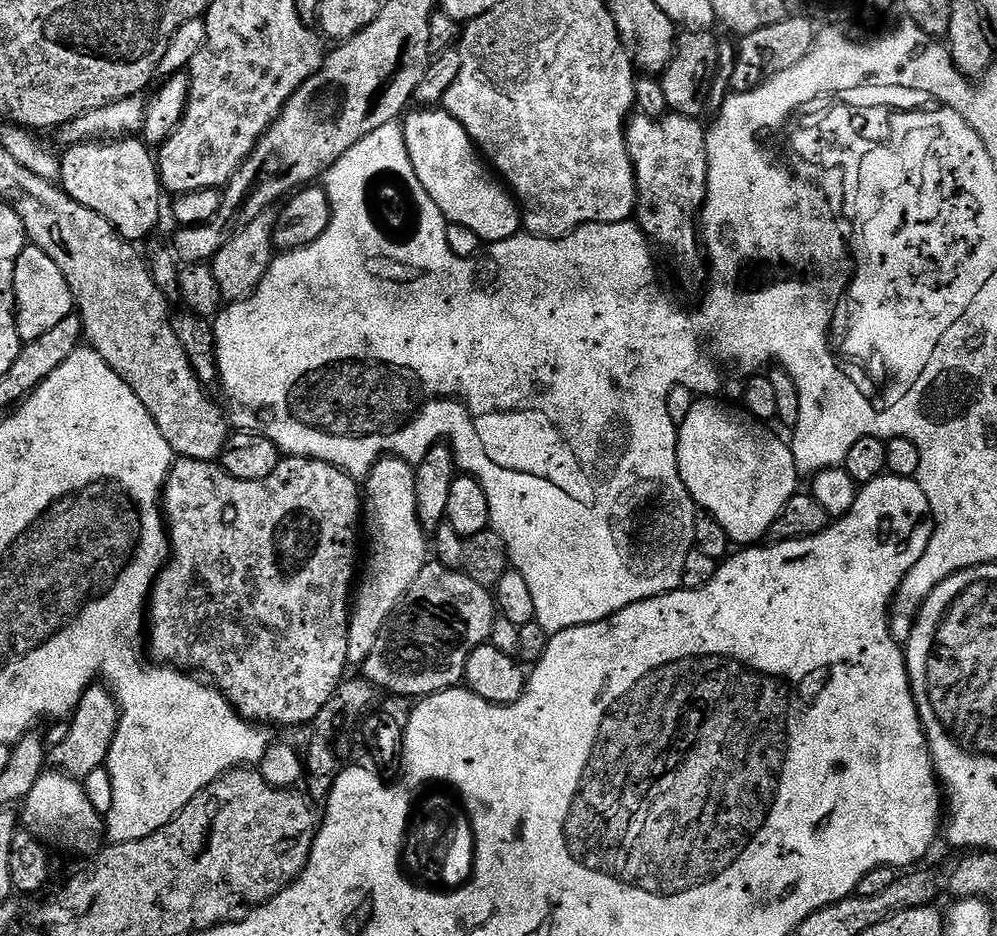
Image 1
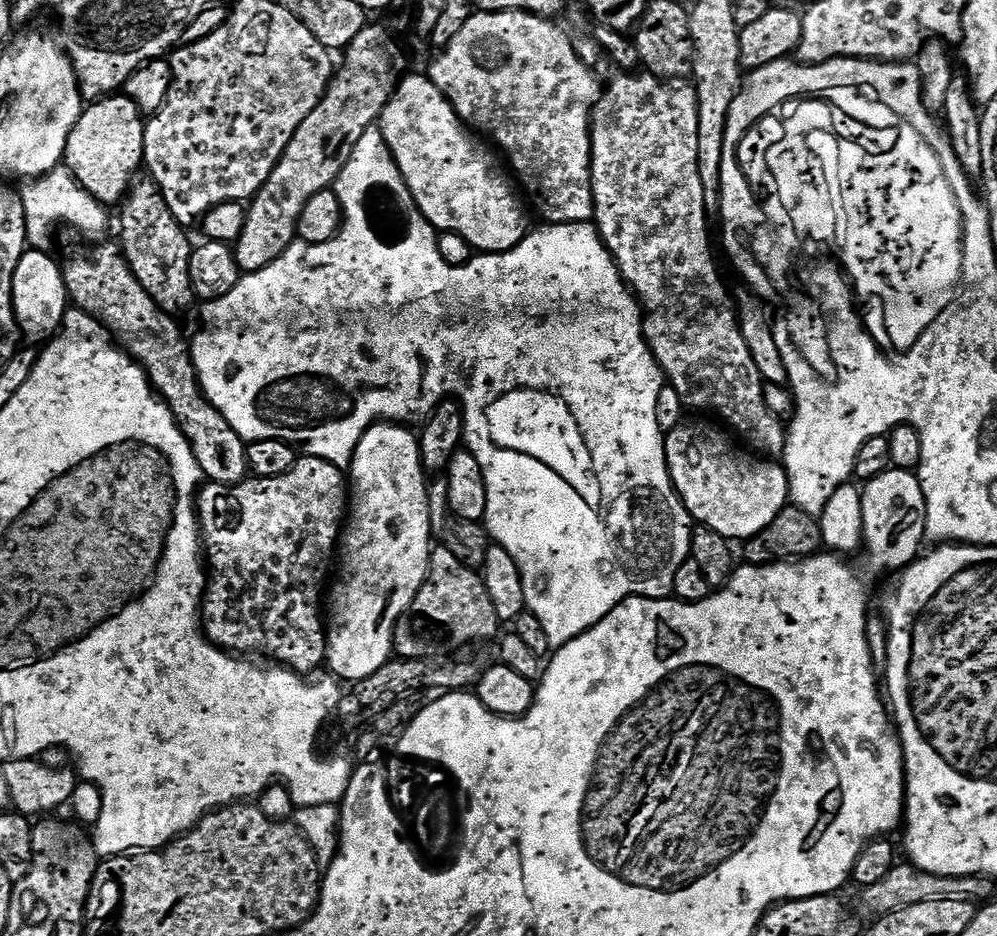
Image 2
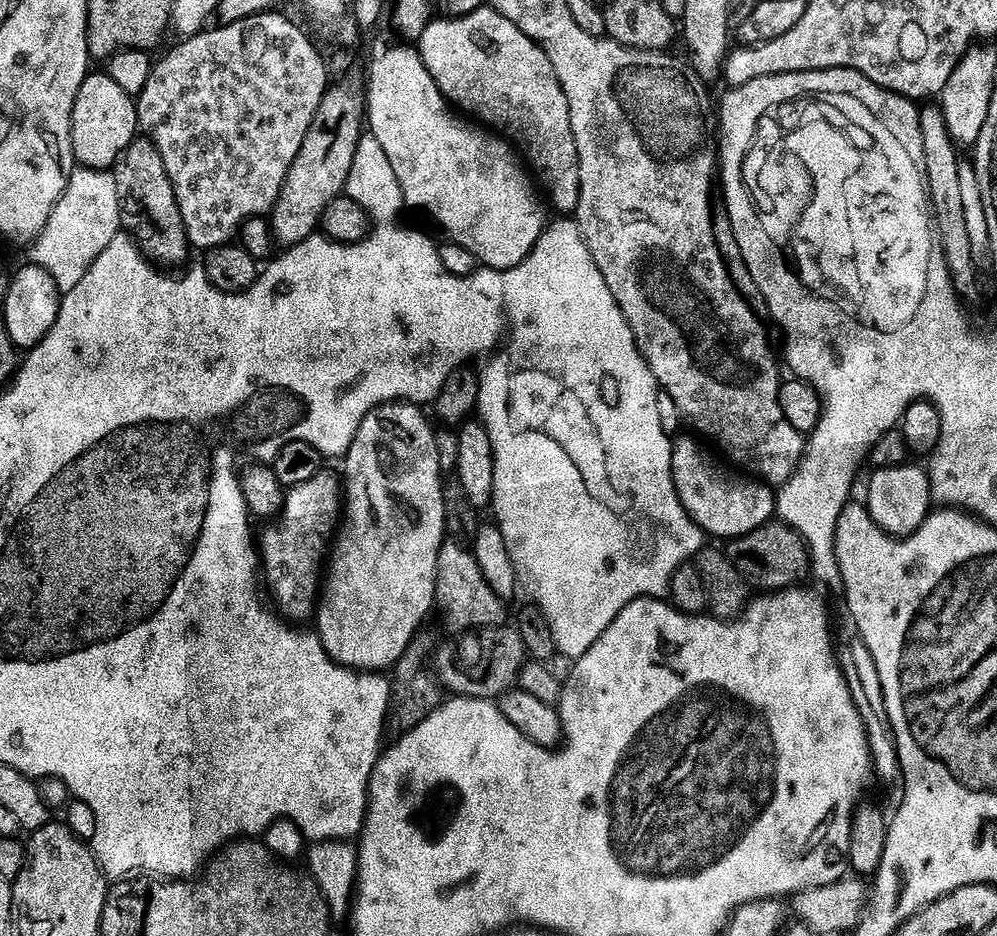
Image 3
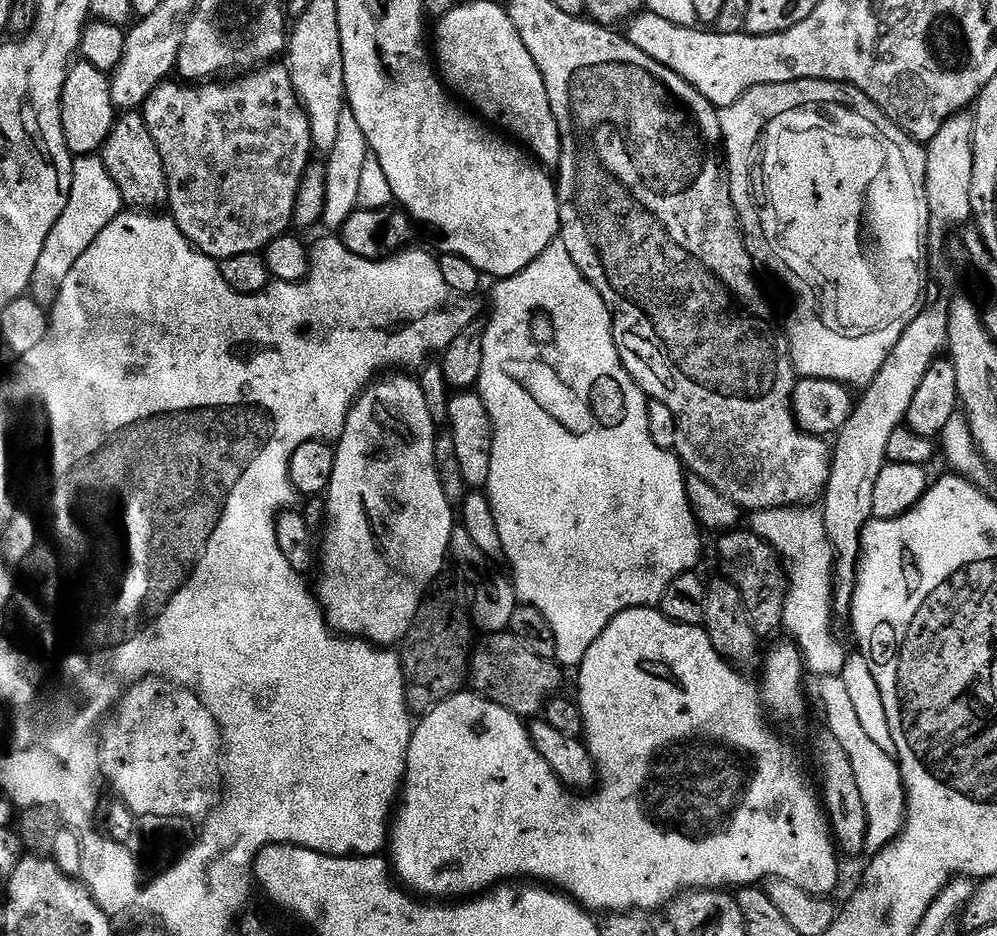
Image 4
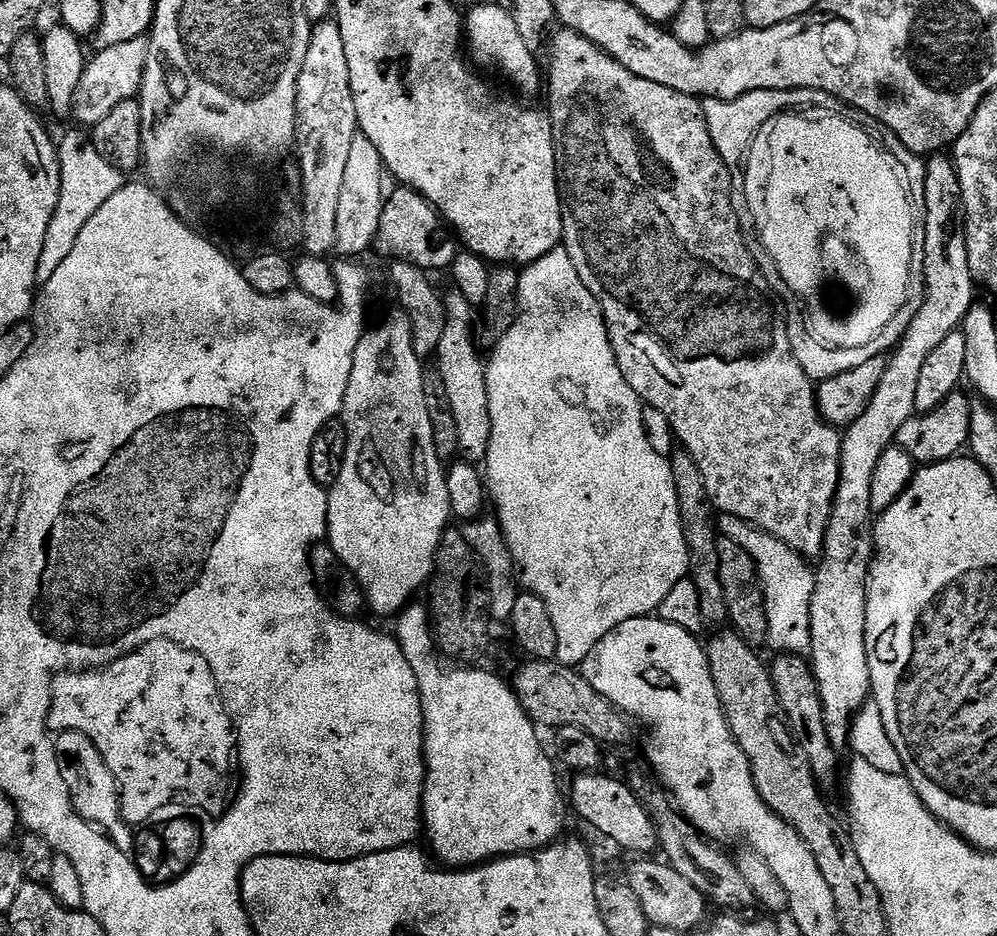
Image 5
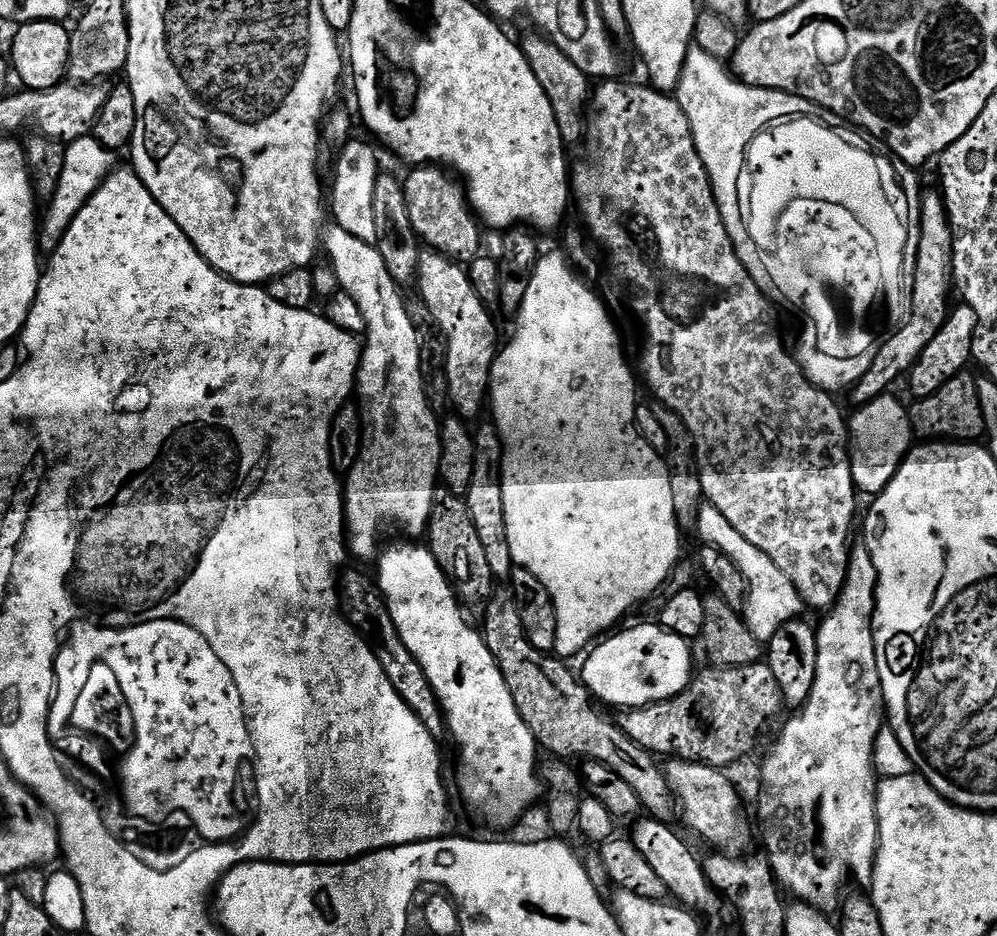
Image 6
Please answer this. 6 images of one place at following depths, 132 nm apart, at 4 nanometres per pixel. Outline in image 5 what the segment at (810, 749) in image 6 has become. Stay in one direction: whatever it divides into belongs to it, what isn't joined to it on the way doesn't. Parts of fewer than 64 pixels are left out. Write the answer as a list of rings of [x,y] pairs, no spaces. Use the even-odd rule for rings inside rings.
[[[932,154],[926,160],[926,202],[922,213],[922,244],[924,240],[924,301],[915,309],[908,329],[903,332],[898,347],[891,353],[886,374],[882,374],[882,382],[878,382],[878,390],[874,390],[874,398],[870,398],[870,406],[866,406],[866,414],[858,418],[849,428],[843,429],[840,441],[840,482],[836,491],[835,506],[832,508],[831,520],[826,528],[824,551],[818,557],[818,567],[815,569],[814,598],[810,606],[810,638],[812,639],[812,655],[810,663],[816,673],[816,681],[820,687],[820,697],[824,703],[824,721],[830,734],[832,744],[838,750],[849,747],[849,732],[857,712],[870,700],[872,678],[870,662],[866,650],[866,612],[868,610],[868,585],[872,574],[874,559],[874,513],[870,502],[870,485],[874,482],[874,470],[878,466],[878,458],[887,448],[896,443],[898,430],[914,415],[914,397],[918,386],[918,377],[922,374],[922,366],[926,358],[950,333],[957,331],[963,325],[970,306],[977,299],[978,285],[972,279],[968,251],[966,250],[966,234],[964,233],[964,218],[960,202],[960,183],[955,160],[944,154]]]

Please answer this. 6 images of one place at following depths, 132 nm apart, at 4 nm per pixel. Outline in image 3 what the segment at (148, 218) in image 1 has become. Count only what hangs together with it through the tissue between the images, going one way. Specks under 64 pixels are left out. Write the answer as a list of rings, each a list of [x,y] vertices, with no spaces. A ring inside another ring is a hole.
[[[90,74],[78,90],[78,98],[72,111],[72,154],[77,165],[91,169],[112,170],[120,161],[120,156],[137,139],[140,119],[136,113],[136,100],[118,86],[107,74]]]

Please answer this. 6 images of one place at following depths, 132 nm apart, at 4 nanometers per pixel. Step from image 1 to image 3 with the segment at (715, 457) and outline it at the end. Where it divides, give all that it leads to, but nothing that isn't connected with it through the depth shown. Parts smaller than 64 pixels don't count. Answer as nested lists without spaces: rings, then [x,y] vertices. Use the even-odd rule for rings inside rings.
[[[677,439],[672,446],[673,482],[678,498],[692,521],[709,537],[745,536],[758,526],[769,523],[778,512],[778,496],[769,485],[735,471],[727,472],[706,449],[699,439]]]

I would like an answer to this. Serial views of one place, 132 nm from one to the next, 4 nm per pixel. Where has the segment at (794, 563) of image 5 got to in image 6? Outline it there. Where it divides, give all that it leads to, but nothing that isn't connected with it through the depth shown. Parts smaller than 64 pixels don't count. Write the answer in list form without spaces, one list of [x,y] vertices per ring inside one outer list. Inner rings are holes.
[[[706,502],[700,508],[694,532],[704,539],[703,543],[707,547],[726,554],[732,559],[734,566],[742,570],[744,580],[748,583],[748,596],[744,599],[742,615],[754,638],[767,642],[774,638],[774,634],[778,634],[778,630],[782,630],[786,622],[801,615],[802,601],[798,590],[794,590],[794,582],[790,582],[790,578],[786,578],[786,574],[782,574],[782,570],[778,570],[778,566],[774,566],[774,562],[770,562],[770,558],[766,558],[766,554],[762,554],[758,546],[750,546],[750,542],[746,542],[746,538],[742,538],[742,534],[738,534],[738,530],[734,530],[730,522],[726,522],[726,517],[714,505]]]

